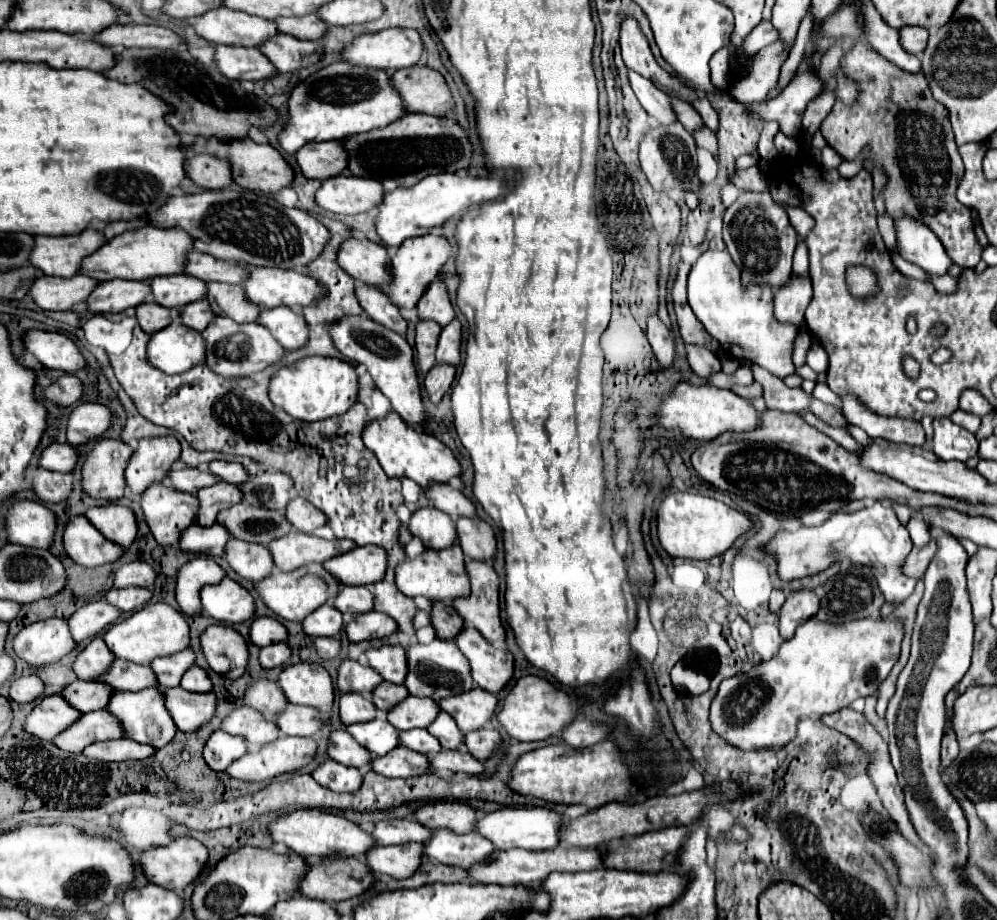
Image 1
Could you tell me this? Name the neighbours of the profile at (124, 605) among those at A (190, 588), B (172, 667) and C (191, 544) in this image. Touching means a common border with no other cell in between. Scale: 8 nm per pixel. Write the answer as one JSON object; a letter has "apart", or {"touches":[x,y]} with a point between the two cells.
{"A":"apart","B":"apart","C":"apart"}

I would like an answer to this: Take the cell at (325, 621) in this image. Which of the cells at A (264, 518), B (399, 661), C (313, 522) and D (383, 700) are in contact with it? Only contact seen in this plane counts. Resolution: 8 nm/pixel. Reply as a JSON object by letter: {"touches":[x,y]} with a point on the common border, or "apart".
{"A":"apart","B":"apart","C":"apart","D":"apart"}

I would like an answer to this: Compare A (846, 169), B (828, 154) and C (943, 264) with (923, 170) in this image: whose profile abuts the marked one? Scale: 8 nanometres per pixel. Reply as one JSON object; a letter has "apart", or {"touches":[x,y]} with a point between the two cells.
{"A":{"touches":[851,160]},"B":{"touches":[836,151]},"C":{"touches":[932,231]}}

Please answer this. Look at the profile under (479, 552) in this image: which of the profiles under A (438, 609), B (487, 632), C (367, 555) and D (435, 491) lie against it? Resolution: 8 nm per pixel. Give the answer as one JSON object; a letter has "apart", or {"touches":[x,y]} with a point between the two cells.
{"A":"apart","B":{"touches":[478,559]},"C":"apart","D":{"touches":[466,516]}}

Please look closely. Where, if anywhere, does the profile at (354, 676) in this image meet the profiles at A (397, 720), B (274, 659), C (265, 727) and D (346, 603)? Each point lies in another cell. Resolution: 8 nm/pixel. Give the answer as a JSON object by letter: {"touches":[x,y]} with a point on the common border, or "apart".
{"A":"apart","B":"apart","C":"apart","D":"apart"}

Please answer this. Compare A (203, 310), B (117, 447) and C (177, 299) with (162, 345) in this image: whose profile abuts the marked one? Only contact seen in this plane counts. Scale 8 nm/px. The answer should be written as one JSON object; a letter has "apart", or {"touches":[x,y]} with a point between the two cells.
{"A":{"touches":[189,327]},"B":"apart","C":"apart"}

